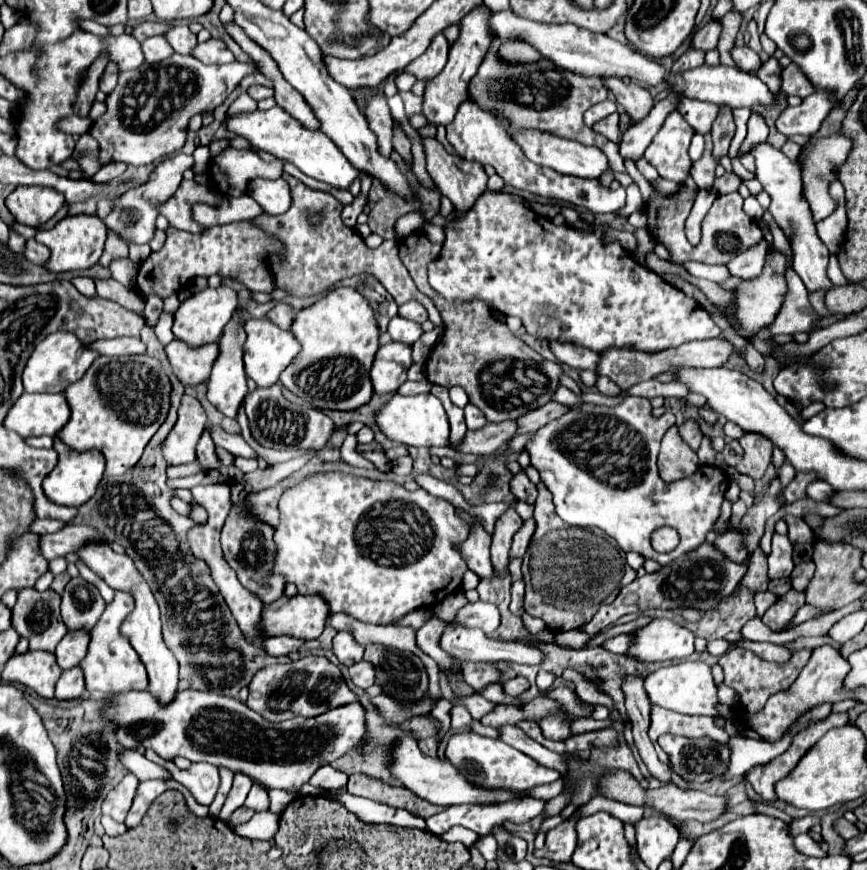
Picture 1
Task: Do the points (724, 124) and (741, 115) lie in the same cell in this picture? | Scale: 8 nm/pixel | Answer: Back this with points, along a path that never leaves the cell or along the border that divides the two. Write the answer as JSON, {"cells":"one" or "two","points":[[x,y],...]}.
{"cells":"two","points":[[728,155],[730,144],[733,137],[735,136],[736,131],[732,109]]}

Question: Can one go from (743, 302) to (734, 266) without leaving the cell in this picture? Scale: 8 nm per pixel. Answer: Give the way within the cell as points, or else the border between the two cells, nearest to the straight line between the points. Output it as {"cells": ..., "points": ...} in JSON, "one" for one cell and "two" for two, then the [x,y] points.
{"cells":"two","points":[[744,280],[754,278],[754,276],[760,274],[762,268],[764,267],[766,254],[768,253],[770,247]]}

